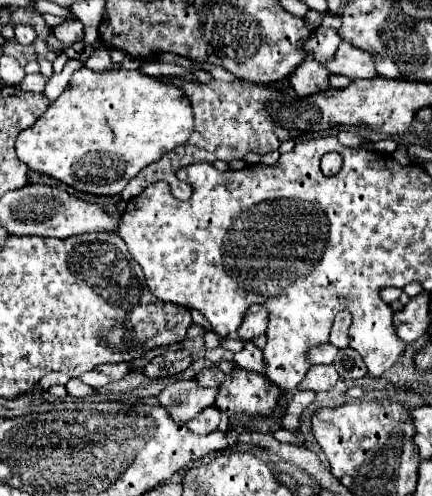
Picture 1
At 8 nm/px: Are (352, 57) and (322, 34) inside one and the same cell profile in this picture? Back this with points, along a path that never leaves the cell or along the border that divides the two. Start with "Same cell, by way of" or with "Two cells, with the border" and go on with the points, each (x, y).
Two cells, with the border (323, 64), (325, 61), (331, 61), (331, 59), (333, 59), (342, 40)

